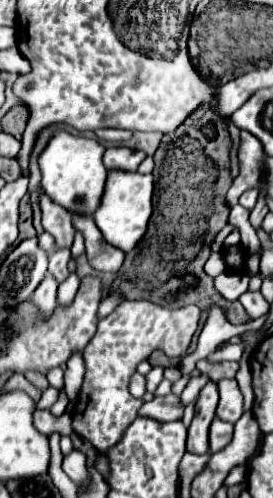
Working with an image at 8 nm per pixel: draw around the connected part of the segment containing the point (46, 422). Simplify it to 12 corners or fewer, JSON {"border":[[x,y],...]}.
{"border":[[34,410],[34,426],[52,432],[72,434],[70,418],[54,418],[50,410]]}

